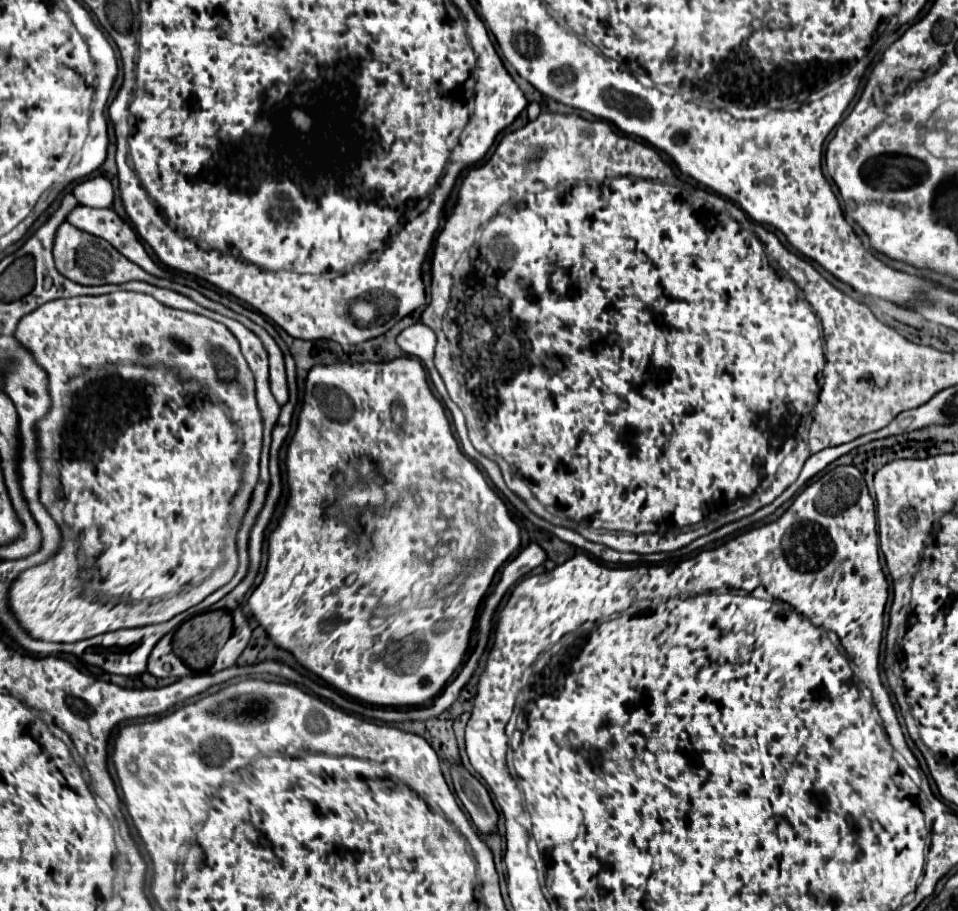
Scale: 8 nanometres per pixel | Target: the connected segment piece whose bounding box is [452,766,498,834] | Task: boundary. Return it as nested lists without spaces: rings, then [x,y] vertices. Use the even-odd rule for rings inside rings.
[[[464,766],[452,768],[452,782],[456,794],[460,796],[460,802],[468,810],[476,828],[482,834],[492,834],[498,828],[498,812],[488,790]]]

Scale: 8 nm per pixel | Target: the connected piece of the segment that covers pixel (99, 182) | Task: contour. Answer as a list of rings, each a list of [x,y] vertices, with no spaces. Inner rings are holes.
[[[94,176],[94,178],[78,182],[72,194],[76,196],[80,204],[92,206],[92,208],[110,208],[114,200],[112,184],[104,176]]]

